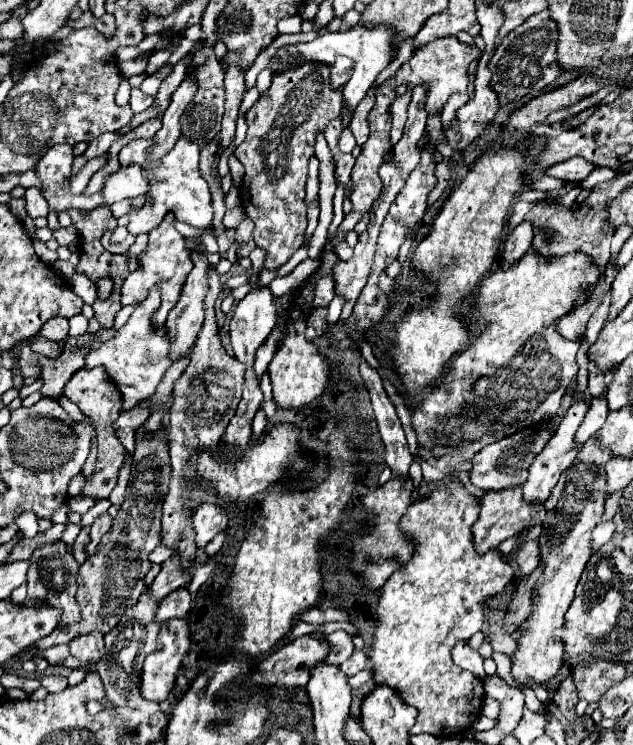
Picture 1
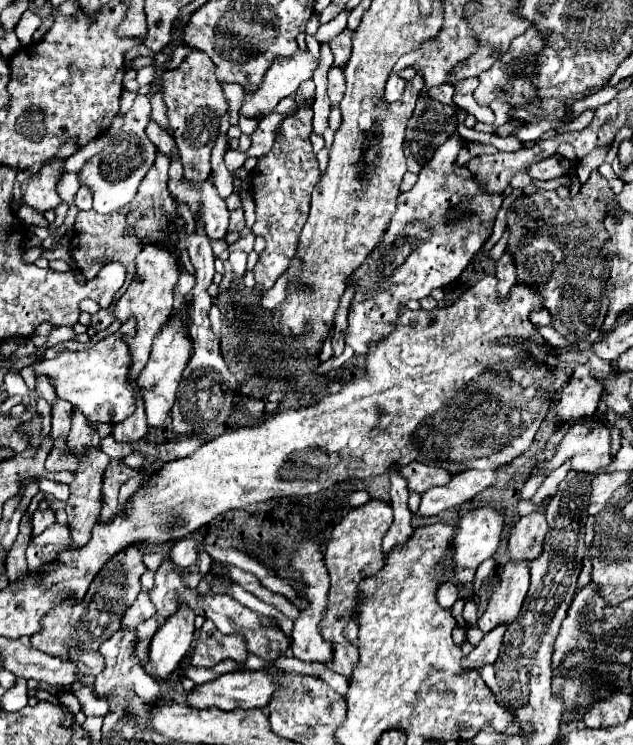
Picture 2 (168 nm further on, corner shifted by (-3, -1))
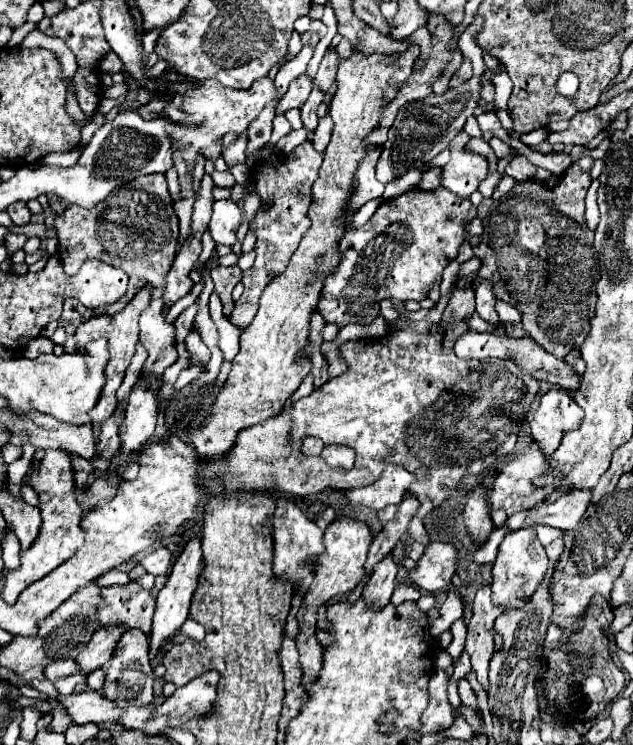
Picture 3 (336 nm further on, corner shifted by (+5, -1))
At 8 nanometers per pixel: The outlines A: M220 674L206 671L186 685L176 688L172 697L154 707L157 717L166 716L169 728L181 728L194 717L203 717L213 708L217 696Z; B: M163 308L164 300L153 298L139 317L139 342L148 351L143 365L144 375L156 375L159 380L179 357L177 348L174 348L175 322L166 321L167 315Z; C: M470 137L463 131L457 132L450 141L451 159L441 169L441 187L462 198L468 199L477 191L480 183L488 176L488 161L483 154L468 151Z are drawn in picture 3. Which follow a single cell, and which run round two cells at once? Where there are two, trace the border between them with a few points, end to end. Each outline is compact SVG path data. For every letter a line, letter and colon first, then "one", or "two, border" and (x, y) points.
A: one
B: one
C: one

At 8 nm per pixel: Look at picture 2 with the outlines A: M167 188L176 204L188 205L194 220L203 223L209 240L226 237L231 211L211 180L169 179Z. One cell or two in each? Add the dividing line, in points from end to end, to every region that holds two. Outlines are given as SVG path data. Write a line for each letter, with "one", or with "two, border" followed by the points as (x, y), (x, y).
A: one

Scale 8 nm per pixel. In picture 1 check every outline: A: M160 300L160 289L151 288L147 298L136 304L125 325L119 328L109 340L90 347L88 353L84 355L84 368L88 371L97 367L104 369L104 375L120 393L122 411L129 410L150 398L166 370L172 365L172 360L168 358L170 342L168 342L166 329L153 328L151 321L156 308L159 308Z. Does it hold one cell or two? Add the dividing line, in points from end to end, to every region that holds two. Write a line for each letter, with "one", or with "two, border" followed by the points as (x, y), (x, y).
A: one

